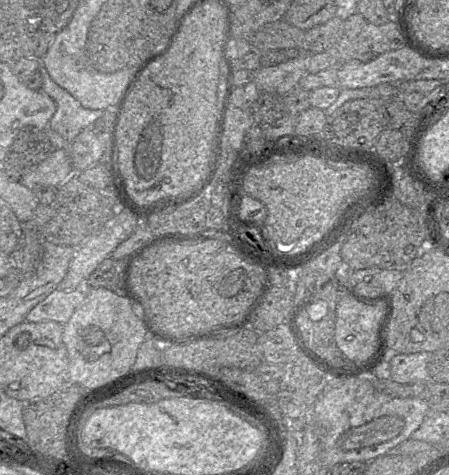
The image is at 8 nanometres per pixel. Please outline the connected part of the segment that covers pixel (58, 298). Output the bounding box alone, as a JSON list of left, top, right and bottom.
[26,287,86,324]

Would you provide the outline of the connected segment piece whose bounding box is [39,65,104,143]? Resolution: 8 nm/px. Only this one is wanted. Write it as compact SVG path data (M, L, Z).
M41 65L39 72L43 78L42 91L56 104L56 112L49 122L49 128L60 134L69 143L86 127L93 126L104 110L87 109L67 90L60 87Z

